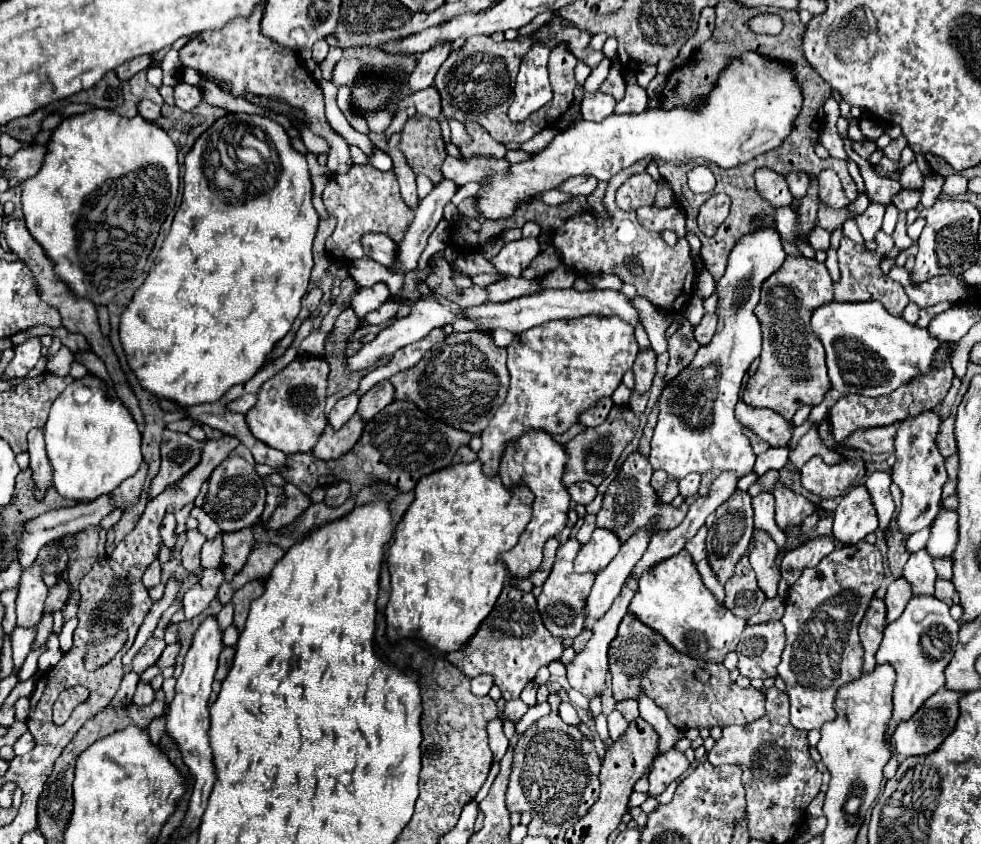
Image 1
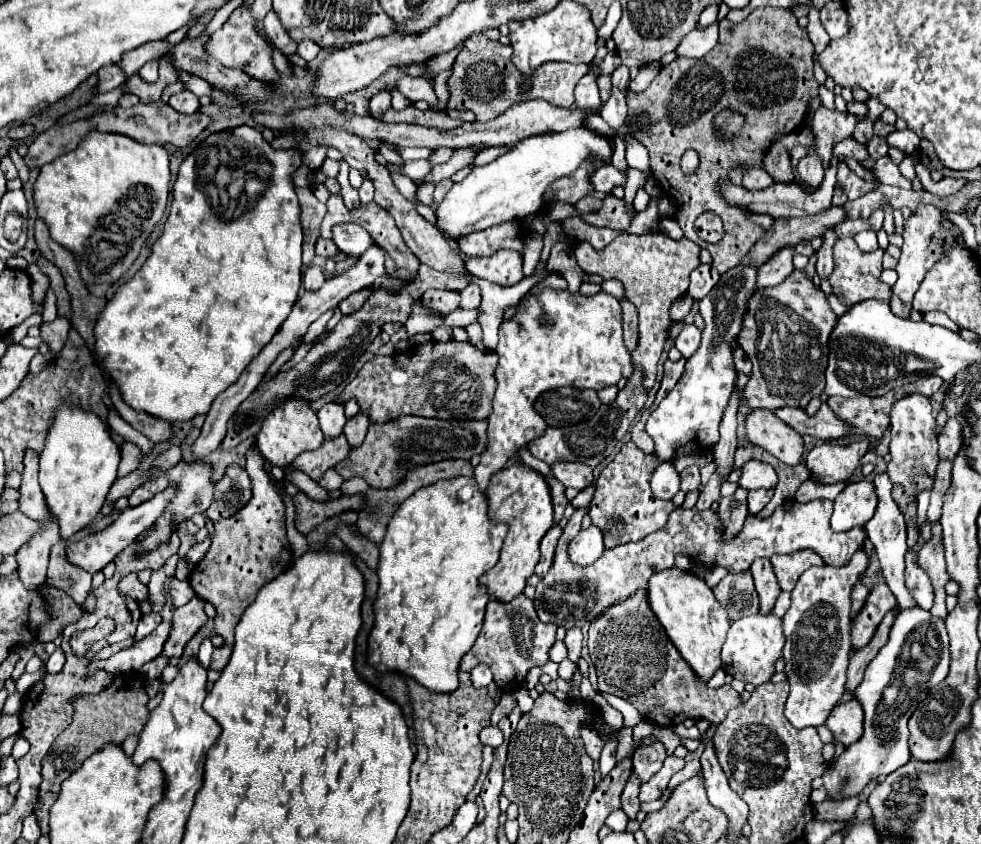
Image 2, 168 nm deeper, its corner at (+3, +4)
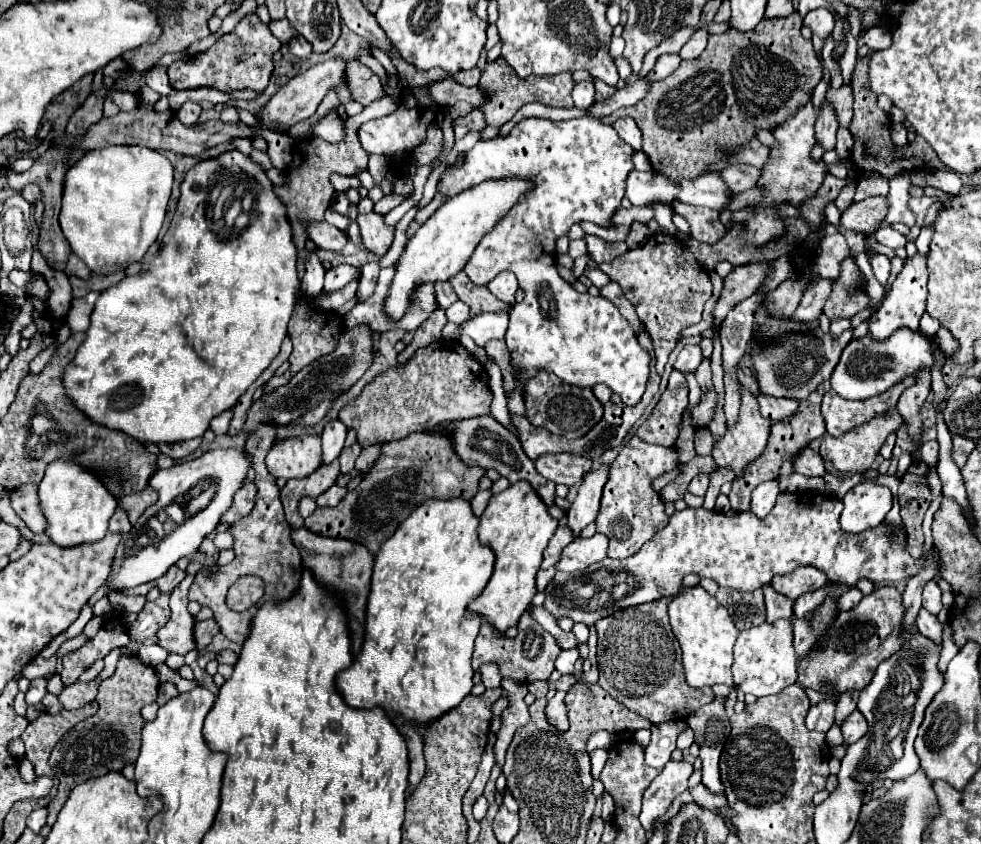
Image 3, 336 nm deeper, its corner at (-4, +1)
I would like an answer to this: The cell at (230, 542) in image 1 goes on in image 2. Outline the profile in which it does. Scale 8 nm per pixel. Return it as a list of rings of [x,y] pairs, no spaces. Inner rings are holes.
[[[255,447],[247,449],[245,459],[253,497],[233,517],[213,523],[215,535],[211,539],[211,547],[205,553],[203,561],[199,561],[189,575],[189,585],[193,587],[195,595],[215,607],[215,631],[227,645],[233,645],[235,625],[239,623],[249,603],[255,601],[257,591],[277,575],[287,571],[293,561],[293,553],[285,537],[285,507],[281,495],[277,493],[269,473],[265,471],[263,457]]]

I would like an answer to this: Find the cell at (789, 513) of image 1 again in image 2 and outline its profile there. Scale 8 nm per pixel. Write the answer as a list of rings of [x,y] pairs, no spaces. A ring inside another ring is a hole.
[[[751,459],[741,467],[741,477],[737,483],[739,487],[745,487],[745,489],[759,489],[759,487],[771,489],[777,485],[777,475],[771,465]]]

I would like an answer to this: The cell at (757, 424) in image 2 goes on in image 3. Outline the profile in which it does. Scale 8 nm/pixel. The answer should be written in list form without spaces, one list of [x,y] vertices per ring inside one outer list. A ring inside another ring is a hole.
[[[810,446],[800,450],[792,458],[792,466],[794,466],[794,472],[804,474],[804,476],[824,476],[824,462],[820,454],[816,454]]]

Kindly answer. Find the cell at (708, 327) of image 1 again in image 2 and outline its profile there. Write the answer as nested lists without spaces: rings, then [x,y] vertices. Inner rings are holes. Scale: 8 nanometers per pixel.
[[[687,325],[675,339],[675,347],[681,351],[685,359],[689,359],[699,349],[699,341],[701,341],[701,331],[695,325]]]

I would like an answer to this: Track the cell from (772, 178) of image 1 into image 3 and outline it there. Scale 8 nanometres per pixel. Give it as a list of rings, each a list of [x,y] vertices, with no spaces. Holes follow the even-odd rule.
[[[734,164],[722,170],[722,178],[726,180],[728,188],[738,194],[744,190],[750,190],[758,184],[758,178],[762,176],[760,168],[754,168],[750,164]]]

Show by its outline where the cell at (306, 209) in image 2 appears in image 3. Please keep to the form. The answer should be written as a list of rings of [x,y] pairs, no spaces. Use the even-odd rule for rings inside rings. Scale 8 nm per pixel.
[[[386,96],[382,100],[368,104],[362,114],[348,120],[348,138],[344,142],[330,144],[318,136],[312,136],[310,140],[304,140],[296,146],[294,160],[288,168],[290,180],[286,186],[274,186],[274,192],[288,208],[288,220],[294,228],[294,242],[296,242],[298,250],[306,250],[306,242],[308,242],[306,226],[312,221],[324,221],[325,212],[328,210],[332,194],[334,194],[334,188],[330,186],[328,176],[332,172],[340,172],[340,170],[356,170],[358,172],[358,170],[364,170],[368,164],[368,154],[366,154],[366,150],[362,150],[362,146],[358,142],[358,134],[356,134],[358,126],[362,126],[368,120],[392,114],[396,110],[396,106],[398,106],[398,98],[392,98],[392,96]]]

